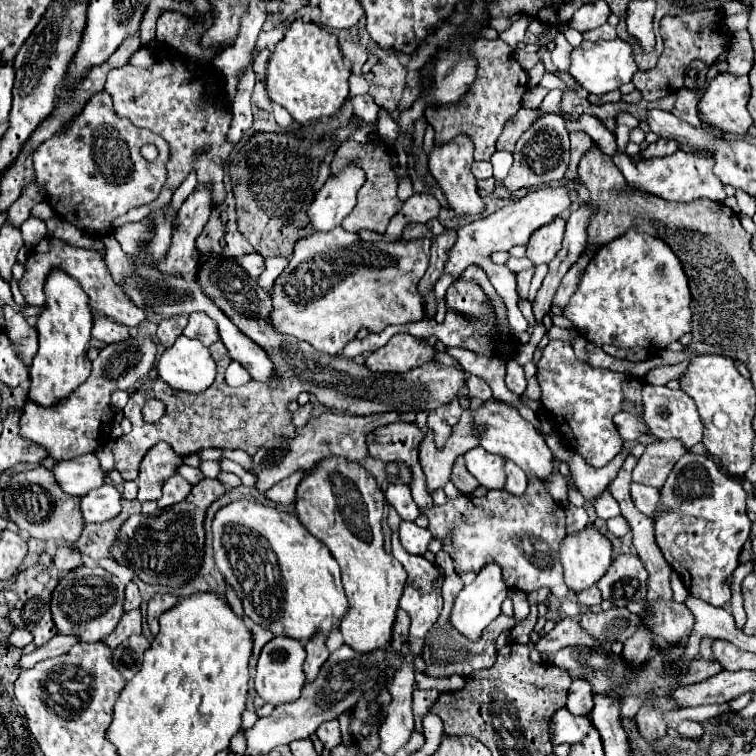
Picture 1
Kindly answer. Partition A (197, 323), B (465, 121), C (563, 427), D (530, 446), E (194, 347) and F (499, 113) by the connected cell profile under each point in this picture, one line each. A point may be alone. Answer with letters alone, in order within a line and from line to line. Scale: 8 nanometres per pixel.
A
B F
C
D
E

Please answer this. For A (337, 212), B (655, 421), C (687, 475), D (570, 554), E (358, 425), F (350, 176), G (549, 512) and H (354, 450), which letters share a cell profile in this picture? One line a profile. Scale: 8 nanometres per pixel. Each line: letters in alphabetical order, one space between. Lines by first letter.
A F
B
C
D
E H
G

